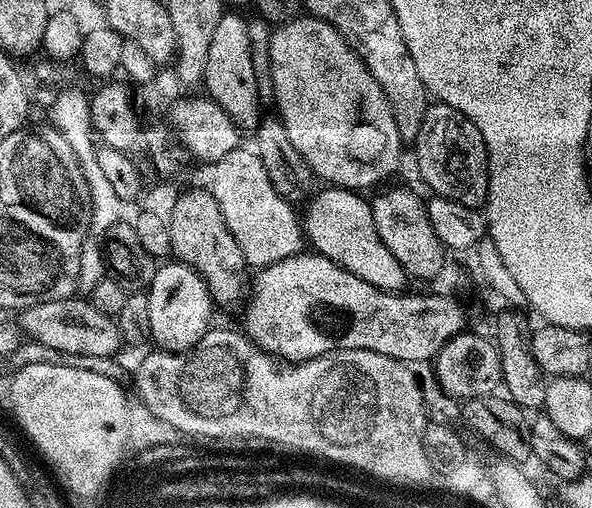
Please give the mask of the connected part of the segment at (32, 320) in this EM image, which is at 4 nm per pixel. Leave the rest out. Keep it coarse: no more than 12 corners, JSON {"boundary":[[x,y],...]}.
{"boundary":[[89,299],[21,309],[35,345],[113,356],[117,323]]}

